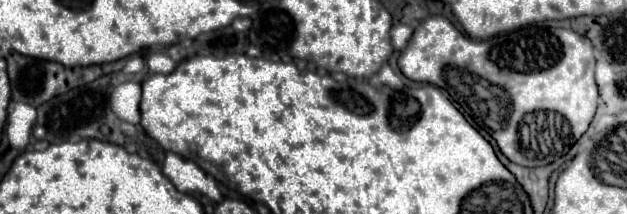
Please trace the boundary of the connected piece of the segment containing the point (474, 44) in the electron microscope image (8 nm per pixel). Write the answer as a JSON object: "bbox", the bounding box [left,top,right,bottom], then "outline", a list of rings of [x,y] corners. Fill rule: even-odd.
{"bbox":[398,16,602,166],"outline":[[[430,16],[414,30],[398,58],[398,68],[414,82],[428,82],[446,90],[462,114],[468,114],[478,126],[490,128],[490,136],[510,162],[530,166],[534,160],[534,166],[546,166],[564,156],[576,142],[574,138],[586,132],[596,104],[602,102],[594,82],[594,55],[598,58],[586,36],[566,28],[534,24],[490,40],[472,40],[448,18]],[[520,126],[530,130],[524,140]]]}

